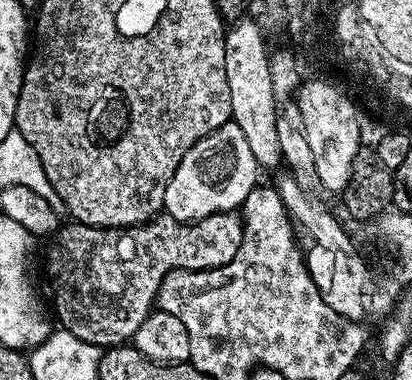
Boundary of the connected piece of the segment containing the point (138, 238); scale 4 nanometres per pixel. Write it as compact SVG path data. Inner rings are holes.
M235 211L210 214L192 223L157 214L144 224L133 224L130 228L95 228L79 222L65 223L51 237L52 245L48 248L48 280L52 283L52 300L56 303L55 319L61 329L82 342L99 346L123 345L135 337L138 326L142 326L154 311L162 278L166 278L170 270L185 268L201 272L230 262L234 254L238 254L238 246L242 246L243 233L244 221Z

